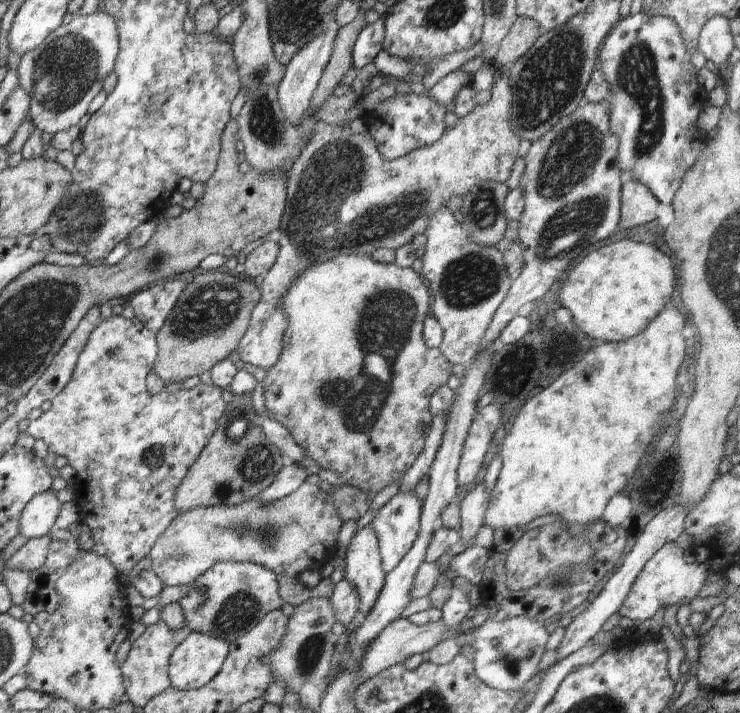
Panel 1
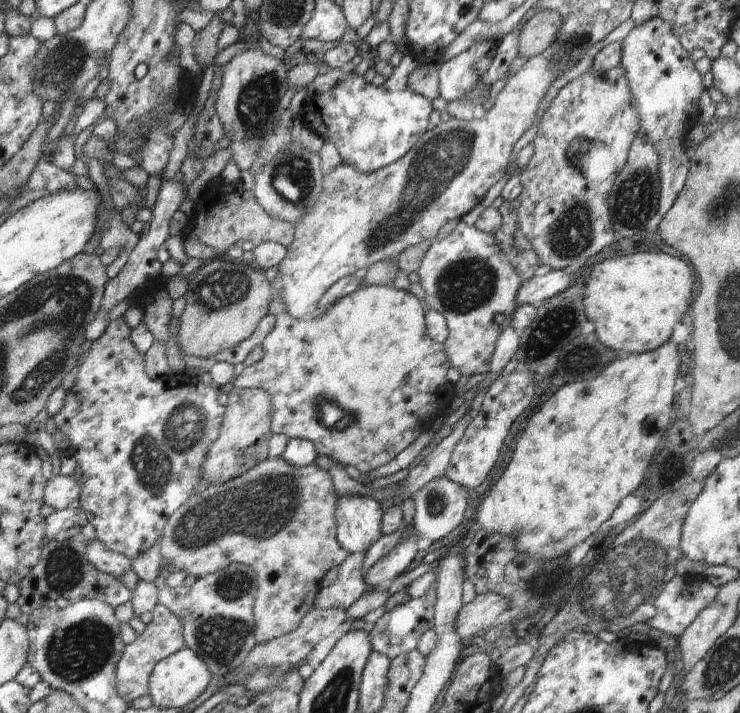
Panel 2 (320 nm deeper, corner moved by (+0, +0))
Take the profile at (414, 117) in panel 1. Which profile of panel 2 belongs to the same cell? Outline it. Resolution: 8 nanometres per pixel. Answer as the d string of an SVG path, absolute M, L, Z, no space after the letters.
M404 55L401 62L393 68L392 76L380 87L367 84L356 72L348 74L347 79L338 83L324 94L309 94L302 110L295 116L299 127L310 128L324 142L332 142L342 158L342 163L357 168L361 173L371 173L400 160L430 128L430 114L433 107L430 101L415 94L408 87L408 76L420 64L412 55Z

